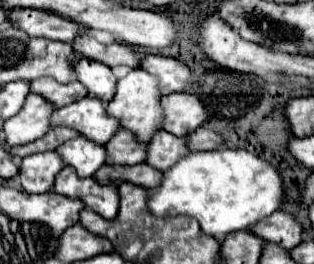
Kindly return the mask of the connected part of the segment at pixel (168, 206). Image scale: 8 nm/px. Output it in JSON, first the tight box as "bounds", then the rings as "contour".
{"bounds":[150,148,284,240],"contour":[[[220,148],[192,152],[164,172],[160,188],[150,192],[150,212],[156,216],[194,216],[202,232],[222,240],[236,230],[248,230],[258,220],[276,212],[284,202],[284,178],[280,170],[248,150]]]}

